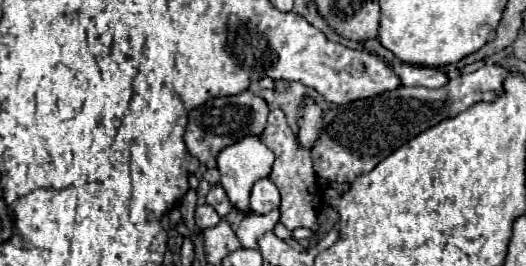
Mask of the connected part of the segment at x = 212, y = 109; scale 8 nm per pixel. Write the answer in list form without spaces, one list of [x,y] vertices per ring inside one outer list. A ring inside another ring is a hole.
[[[244,90],[234,96],[224,96],[224,98],[212,98],[206,104],[194,108],[188,114],[188,128],[184,134],[186,148],[190,150],[192,156],[196,156],[206,168],[216,168],[216,156],[222,148],[238,142],[240,138],[248,134],[260,134],[266,126],[266,116],[268,116],[268,104],[260,98],[254,96],[250,90]]]

